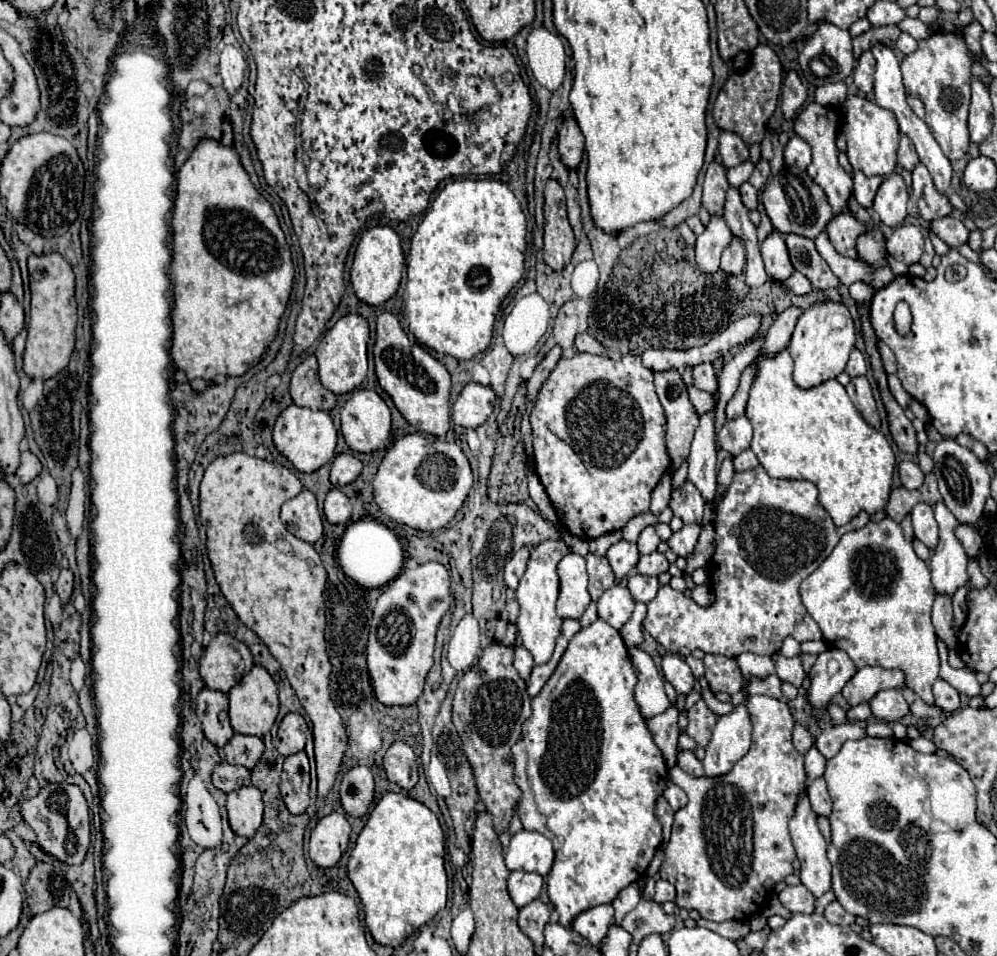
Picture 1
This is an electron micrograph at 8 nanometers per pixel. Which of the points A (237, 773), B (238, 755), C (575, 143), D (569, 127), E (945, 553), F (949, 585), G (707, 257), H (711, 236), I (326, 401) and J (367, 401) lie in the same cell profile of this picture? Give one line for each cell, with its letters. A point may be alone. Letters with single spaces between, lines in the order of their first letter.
A
B
C D
E F
G H
I
J

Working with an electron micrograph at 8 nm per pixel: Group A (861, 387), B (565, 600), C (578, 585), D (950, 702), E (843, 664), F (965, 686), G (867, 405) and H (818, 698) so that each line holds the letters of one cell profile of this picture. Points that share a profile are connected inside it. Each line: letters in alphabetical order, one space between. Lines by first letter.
A G
B C
D
E H
F

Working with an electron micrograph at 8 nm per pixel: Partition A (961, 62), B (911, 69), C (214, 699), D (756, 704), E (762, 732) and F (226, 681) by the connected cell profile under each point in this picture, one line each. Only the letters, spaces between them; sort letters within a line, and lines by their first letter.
A B
C
D E
F

